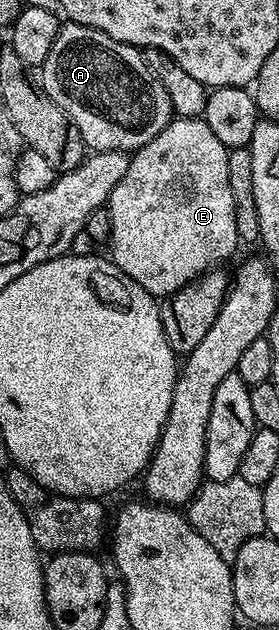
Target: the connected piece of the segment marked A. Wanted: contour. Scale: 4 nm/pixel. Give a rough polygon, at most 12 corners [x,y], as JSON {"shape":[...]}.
{"shape":[[61,23],[38,76],[85,149],[131,154],[174,116],[143,51]]}

